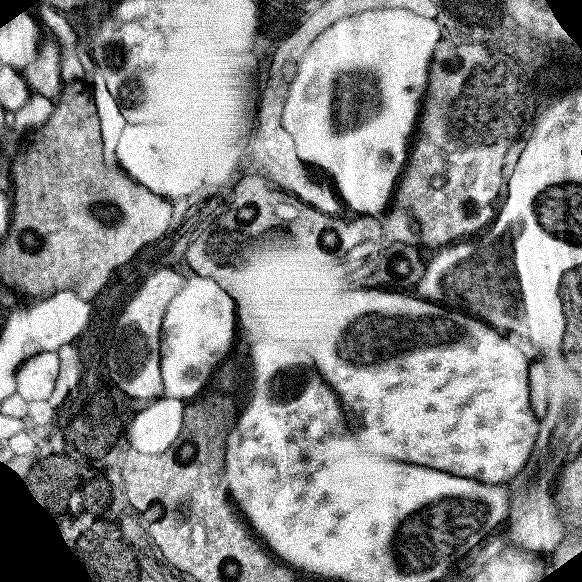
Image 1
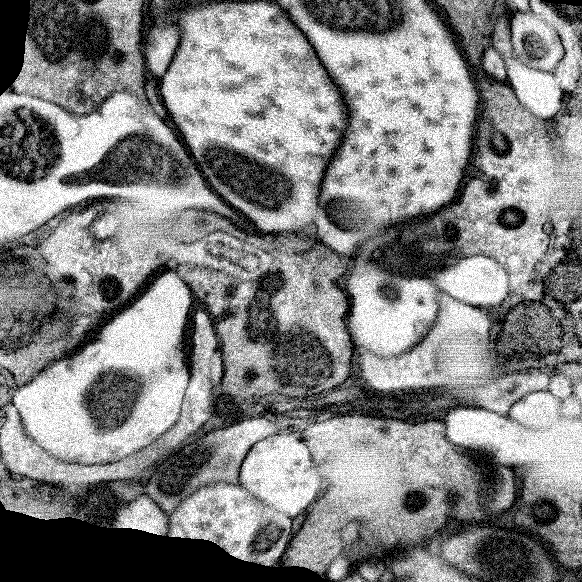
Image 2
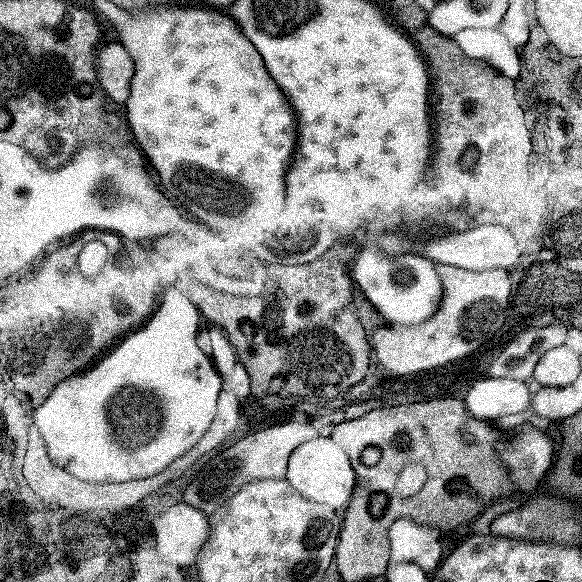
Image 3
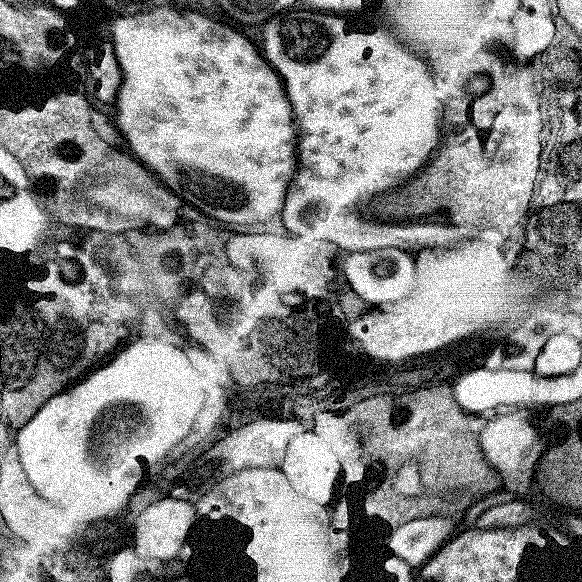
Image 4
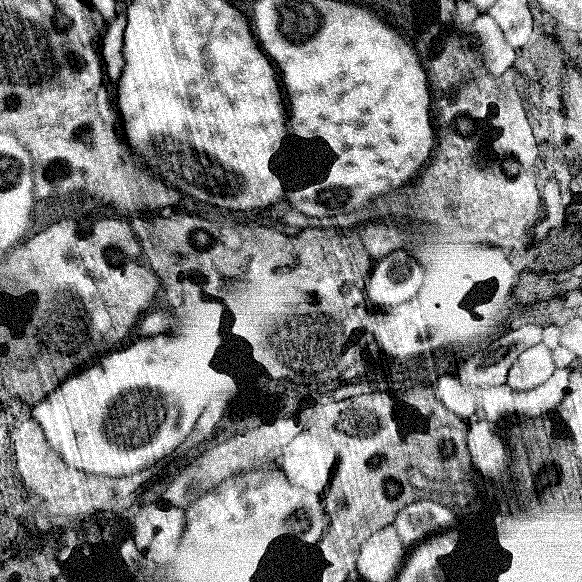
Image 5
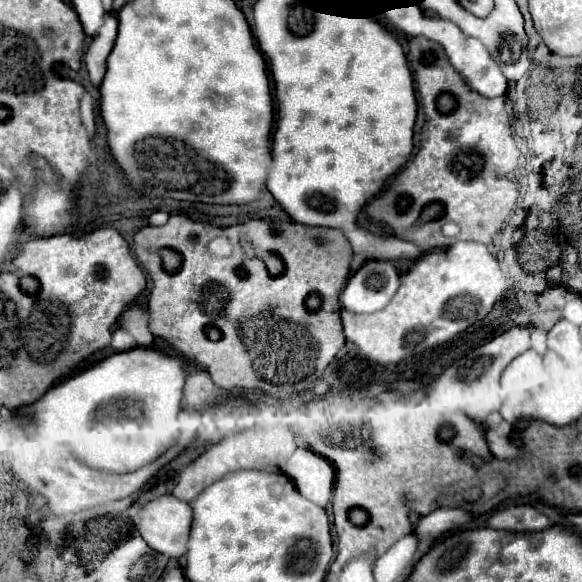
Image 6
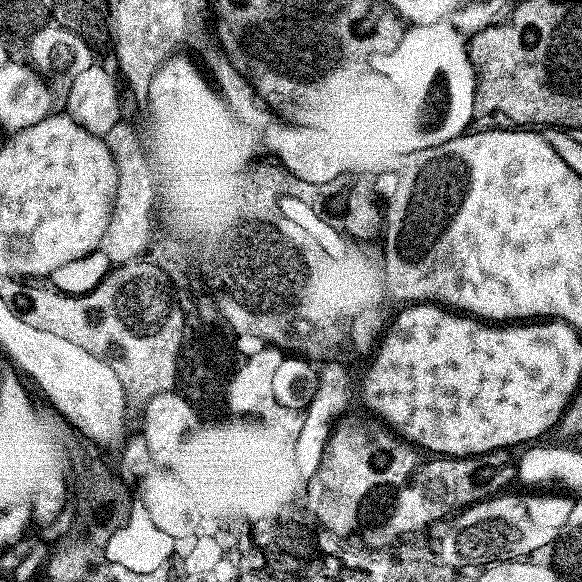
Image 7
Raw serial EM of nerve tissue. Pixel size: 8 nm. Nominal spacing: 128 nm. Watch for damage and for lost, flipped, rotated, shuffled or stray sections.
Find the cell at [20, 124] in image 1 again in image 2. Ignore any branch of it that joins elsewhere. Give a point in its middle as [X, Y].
[337, 572]

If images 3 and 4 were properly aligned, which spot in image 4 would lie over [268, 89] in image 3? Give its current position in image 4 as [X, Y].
[282, 108]

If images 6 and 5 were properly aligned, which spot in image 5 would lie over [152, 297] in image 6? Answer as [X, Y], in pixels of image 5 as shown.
[169, 292]

